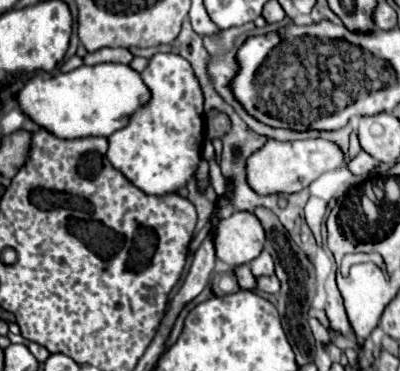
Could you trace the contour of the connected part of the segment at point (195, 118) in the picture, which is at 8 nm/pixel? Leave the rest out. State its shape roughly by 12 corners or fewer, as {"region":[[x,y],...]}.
{"region":[[154,54],[152,100],[108,136],[108,160],[146,194],[202,160],[204,94],[178,54]]}

